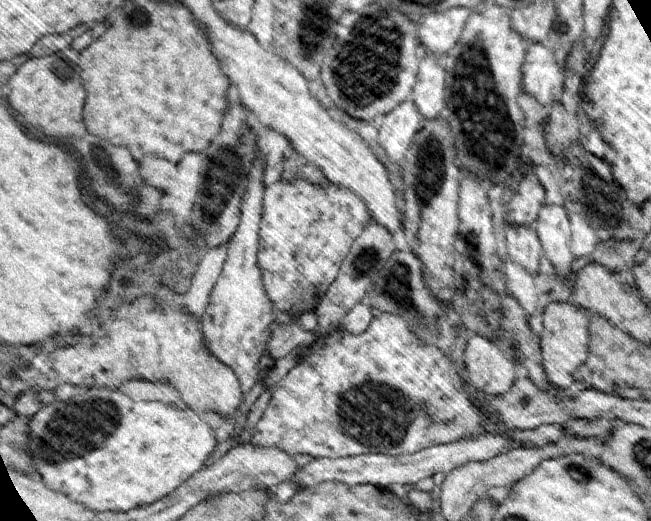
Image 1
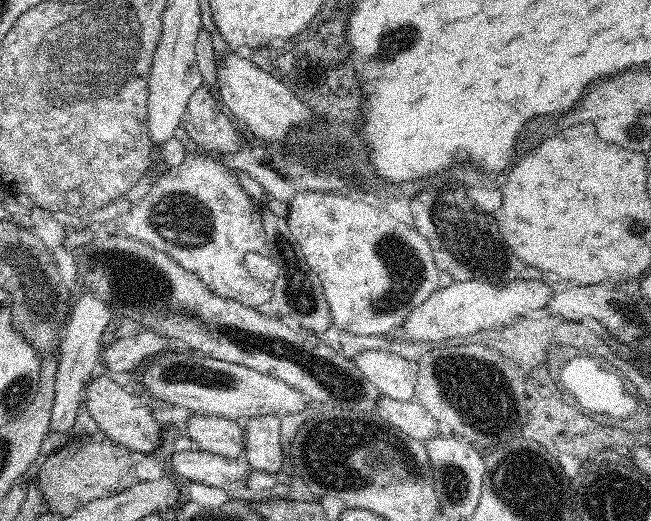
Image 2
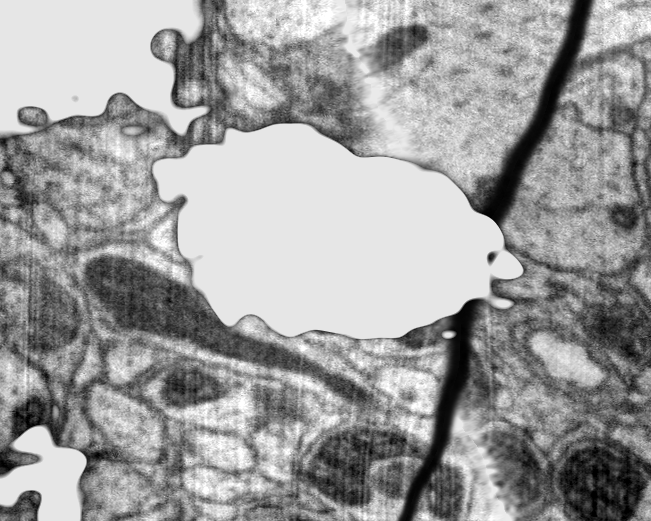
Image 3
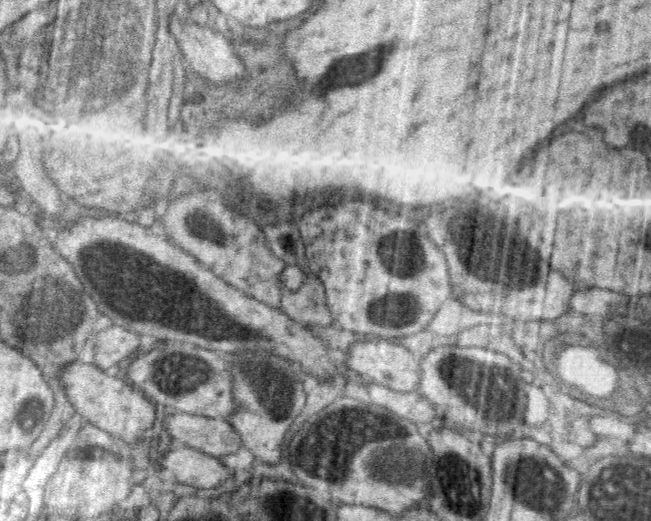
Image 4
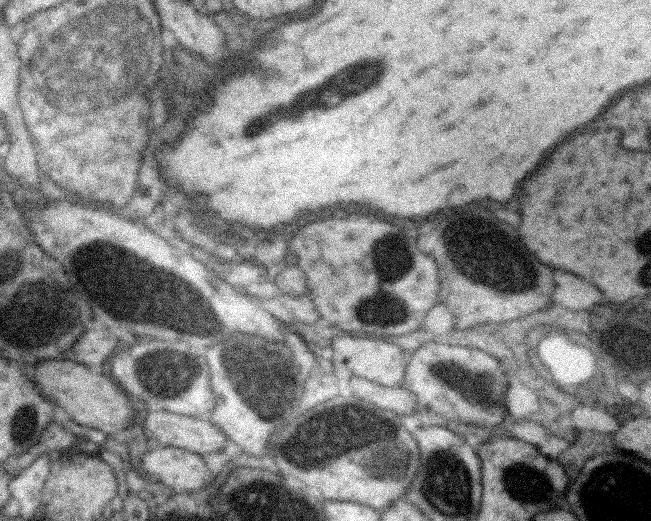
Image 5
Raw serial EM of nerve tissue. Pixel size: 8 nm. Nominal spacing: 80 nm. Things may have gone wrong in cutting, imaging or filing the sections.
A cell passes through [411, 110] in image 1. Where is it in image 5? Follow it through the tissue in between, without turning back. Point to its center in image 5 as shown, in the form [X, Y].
[381, 360]

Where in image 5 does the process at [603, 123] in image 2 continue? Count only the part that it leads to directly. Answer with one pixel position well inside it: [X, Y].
[646, 115]

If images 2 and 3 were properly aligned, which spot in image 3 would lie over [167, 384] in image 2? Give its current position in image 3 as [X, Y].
[181, 399]

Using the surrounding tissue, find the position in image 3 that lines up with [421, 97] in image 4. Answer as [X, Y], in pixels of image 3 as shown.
[444, 95]

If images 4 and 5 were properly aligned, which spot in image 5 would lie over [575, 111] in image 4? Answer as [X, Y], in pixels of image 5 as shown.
[584, 112]

